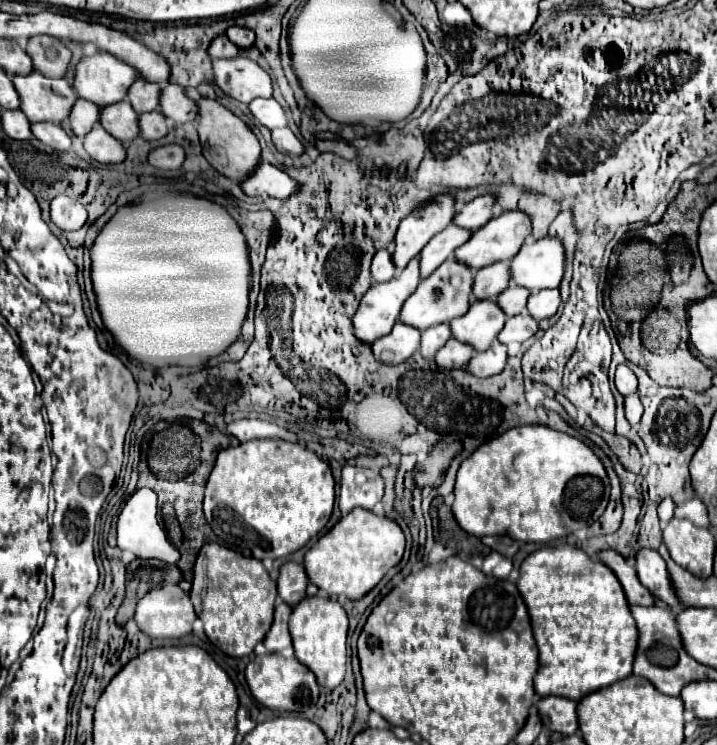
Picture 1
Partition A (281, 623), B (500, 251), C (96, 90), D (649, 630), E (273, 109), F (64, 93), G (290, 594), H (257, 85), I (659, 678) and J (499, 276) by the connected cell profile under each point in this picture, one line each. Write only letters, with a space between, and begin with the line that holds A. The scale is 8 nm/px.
A
B
C
D I
E
F
G
H
J

